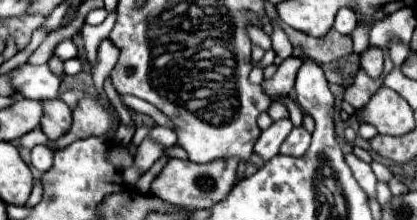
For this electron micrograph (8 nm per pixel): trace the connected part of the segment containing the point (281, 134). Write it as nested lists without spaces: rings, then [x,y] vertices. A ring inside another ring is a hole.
[[[284,118],[284,120],[278,120],[274,122],[268,130],[264,130],[254,146],[254,152],[260,154],[264,160],[270,160],[272,156],[278,154],[278,148],[280,144],[284,142],[284,138],[288,136],[288,132],[294,128],[292,120],[290,118]]]

